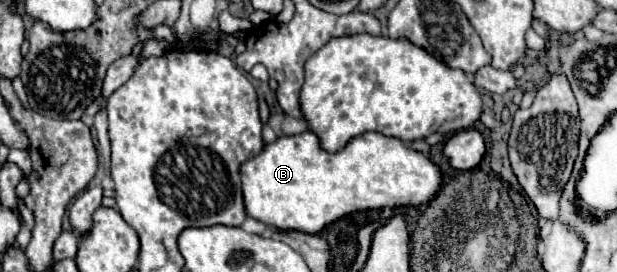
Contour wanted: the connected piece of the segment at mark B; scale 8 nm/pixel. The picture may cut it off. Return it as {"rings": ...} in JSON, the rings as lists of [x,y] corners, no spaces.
{"rings":[[[303,132],[299,136],[281,136],[277,142],[267,144],[261,154],[251,158],[241,166],[241,182],[247,214],[271,224],[279,230],[299,230],[317,234],[327,224],[339,220],[345,214],[375,208],[397,208],[397,206],[421,206],[429,204],[441,188],[443,174],[437,164],[429,160],[423,152],[413,150],[399,138],[391,138],[379,132],[365,132],[353,138],[343,150],[329,154],[319,146],[319,138],[313,132]]]}

